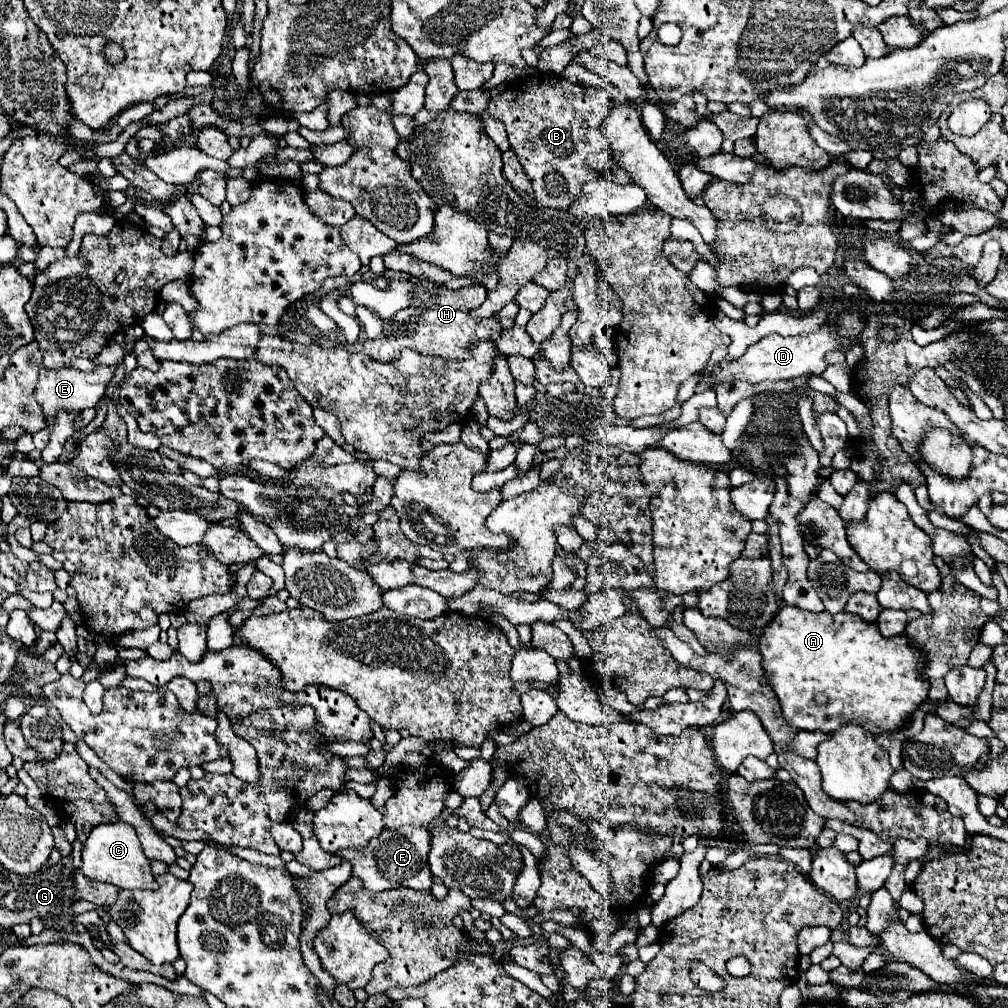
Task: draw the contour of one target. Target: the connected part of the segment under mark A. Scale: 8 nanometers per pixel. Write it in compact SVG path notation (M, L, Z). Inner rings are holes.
M784 606L774 620L764 628L758 650L762 654L762 668L766 672L766 684L776 692L782 712L790 724L798 730L834 732L842 724L858 724L872 734L900 730L916 712L916 708L928 698L928 682L920 676L924 660L918 650L912 650L908 638L880 636L876 622L866 622L856 614L840 612L806 612L798 606Z

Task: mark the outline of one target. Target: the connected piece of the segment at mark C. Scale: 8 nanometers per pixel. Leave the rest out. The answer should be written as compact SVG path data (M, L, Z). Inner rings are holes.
M126 822L98 824L98 826L92 828L92 832L90 832L90 836L84 844L82 868L80 870L90 880L108 882L108 884L116 886L118 890L128 890L128 888L156 890L158 888L158 884L152 876L152 870L150 870L150 860L144 856L134 828Z

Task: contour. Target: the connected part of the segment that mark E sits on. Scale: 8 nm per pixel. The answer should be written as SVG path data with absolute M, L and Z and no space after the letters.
M116 364L112 366L96 366L92 372L82 372L76 368L54 368L48 370L42 366L40 374L38 374L38 384L36 384L36 402L42 406L42 412L46 414L46 426L54 424L56 414L60 410L72 410L72 412L82 412L86 408L94 408L104 392L106 386L110 384L110 380L116 374Z

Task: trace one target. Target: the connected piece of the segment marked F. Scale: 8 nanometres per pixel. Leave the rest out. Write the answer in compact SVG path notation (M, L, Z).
M444 808L438 818L434 818L428 826L402 826L396 830L384 830L380 836L372 838L370 844L362 850L342 850L336 856L352 864L352 878L360 878L364 888L372 892L382 892L390 888L412 888L412 890L430 890L432 888L432 874L426 866L428 852L430 852L430 838L432 828L442 826L448 816L454 816L454 810Z

